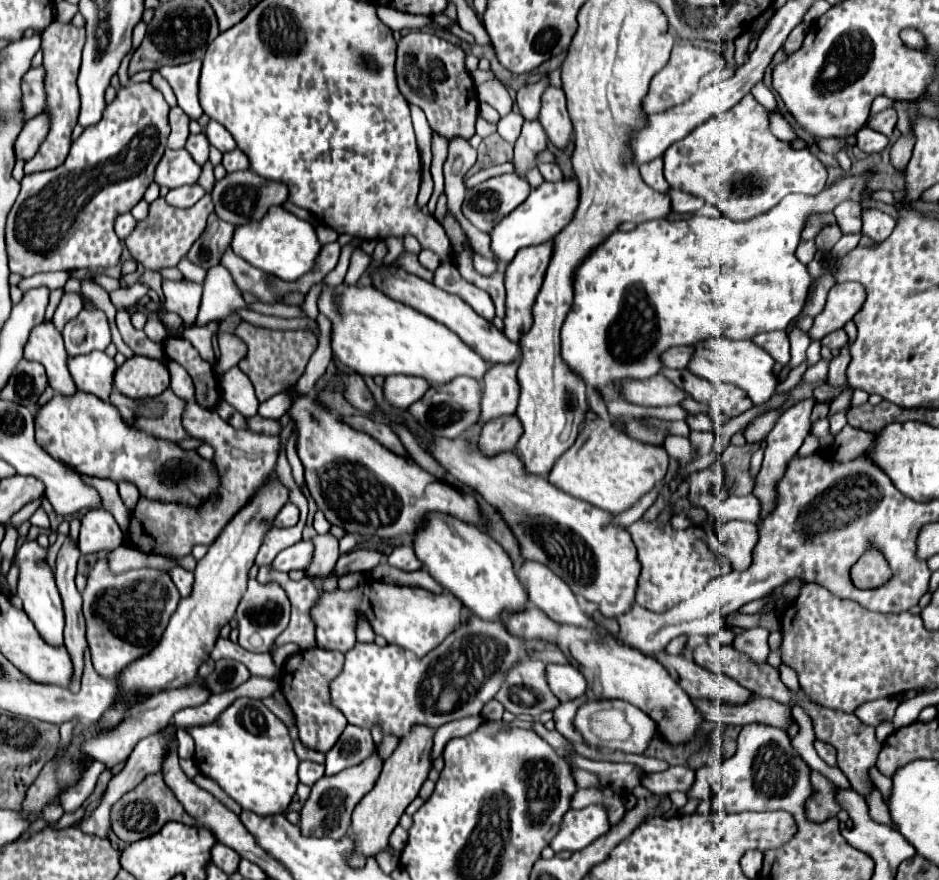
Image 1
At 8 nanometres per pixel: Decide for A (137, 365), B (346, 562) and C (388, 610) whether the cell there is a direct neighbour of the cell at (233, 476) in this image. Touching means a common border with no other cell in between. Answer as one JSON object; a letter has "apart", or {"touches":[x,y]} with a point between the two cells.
{"A":{"touches":[169,374]},"B":"apart","C":"apart"}

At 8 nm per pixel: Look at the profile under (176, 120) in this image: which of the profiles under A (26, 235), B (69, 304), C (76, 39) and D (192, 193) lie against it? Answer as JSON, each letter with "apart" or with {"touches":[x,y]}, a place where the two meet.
{"A":{"touches":[169,128]},"B":"apart","C":"apart","D":"apart"}

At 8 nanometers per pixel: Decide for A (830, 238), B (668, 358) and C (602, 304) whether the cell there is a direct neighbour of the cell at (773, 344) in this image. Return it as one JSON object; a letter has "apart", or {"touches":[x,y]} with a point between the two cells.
{"A":"apart","B":"apart","C":{"touches":[767,331]}}

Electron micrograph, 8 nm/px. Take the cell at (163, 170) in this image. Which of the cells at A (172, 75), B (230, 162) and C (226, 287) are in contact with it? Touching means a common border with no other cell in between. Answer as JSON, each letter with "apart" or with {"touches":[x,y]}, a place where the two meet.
{"A":"apart","B":"apart","C":"apart"}

